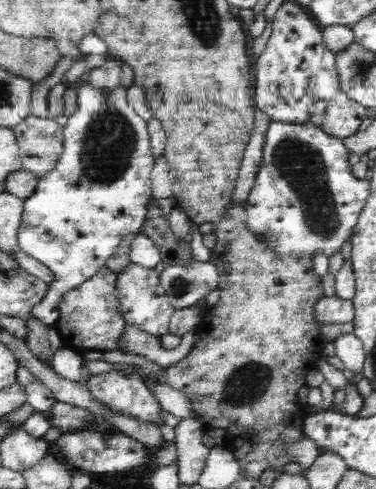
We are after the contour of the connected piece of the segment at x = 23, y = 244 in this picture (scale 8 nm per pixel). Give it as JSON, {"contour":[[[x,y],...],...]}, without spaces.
{"contour":[[[86,81],[78,84],[78,108],[73,115],[68,116],[67,123],[63,127],[62,155],[56,161],[56,165],[52,171],[48,171],[48,174],[38,178],[38,185],[36,185],[34,193],[23,200],[23,213],[20,219],[20,225],[18,225],[17,238],[21,250],[26,255],[29,255],[29,257],[36,259],[37,262],[39,261],[46,265],[46,267],[50,268],[50,272],[54,274],[54,279],[47,284],[46,295],[42,297],[40,303],[37,303],[32,308],[31,315],[33,317],[43,321],[50,328],[55,328],[60,315],[59,305],[62,303],[65,293],[72,291],[76,286],[90,279],[100,267],[104,267],[106,259],[111,257],[116,246],[126,235],[132,234],[134,231],[138,232],[138,229],[144,223],[144,218],[146,218],[148,199],[150,199],[150,195],[153,195],[150,185],[151,173],[154,166],[155,161],[150,151],[147,123],[132,110],[132,107],[128,106],[128,102],[126,102],[126,88],[116,87],[112,91],[102,91],[94,86],[90,86]]]}

